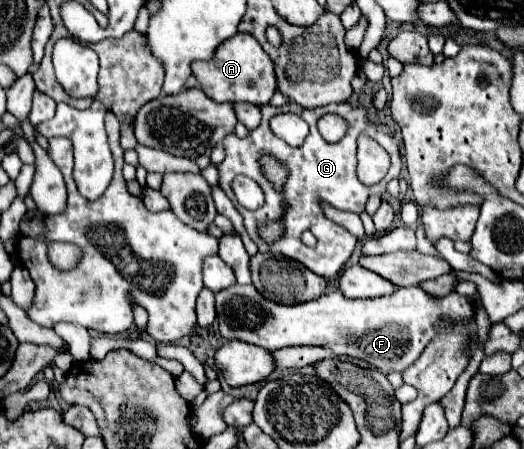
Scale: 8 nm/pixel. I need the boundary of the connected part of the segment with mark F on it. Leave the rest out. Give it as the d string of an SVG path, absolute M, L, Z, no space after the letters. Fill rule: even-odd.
M230 285L216 293L216 311L222 311L220 333L224 339L240 339L268 351L290 345L328 347L334 355L348 355L368 361L382 373L404 371L432 339L436 317L452 317L452 321L472 321L472 305L468 297L450 293L446 307L432 301L420 287L400 287L396 295L378 299L348 299L340 289L318 299L280 305L262 297L254 285Z

